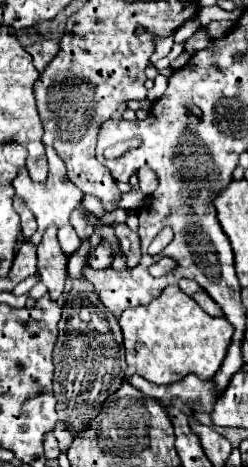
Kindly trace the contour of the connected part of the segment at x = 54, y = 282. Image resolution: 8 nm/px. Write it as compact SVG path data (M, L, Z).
M48 226L42 234L42 242L36 248L38 254L38 274L42 282L48 286L50 298L58 300L64 288L64 278L66 278L66 254L62 252L58 238L56 238L56 228Z

